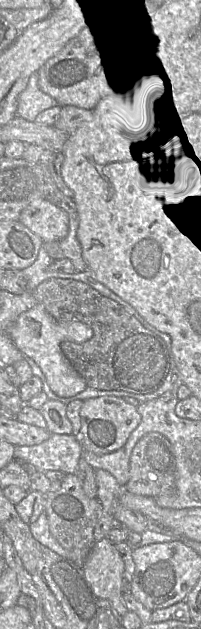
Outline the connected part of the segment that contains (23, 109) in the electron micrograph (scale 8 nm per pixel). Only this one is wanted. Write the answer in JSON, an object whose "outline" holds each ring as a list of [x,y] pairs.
{"outline":[[[33,73],[27,87],[19,96],[17,117],[35,122],[39,113],[58,105],[55,99],[40,90],[38,82],[38,73]]]}

